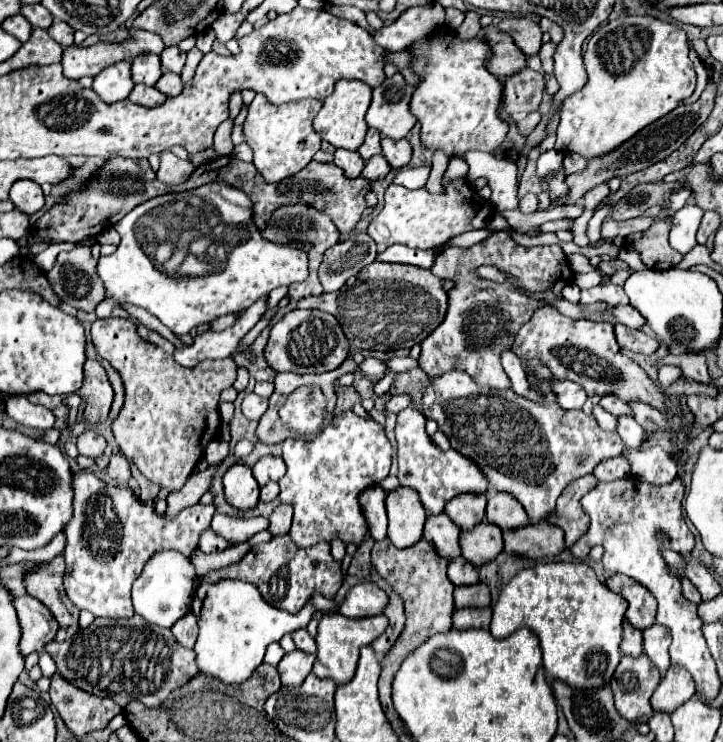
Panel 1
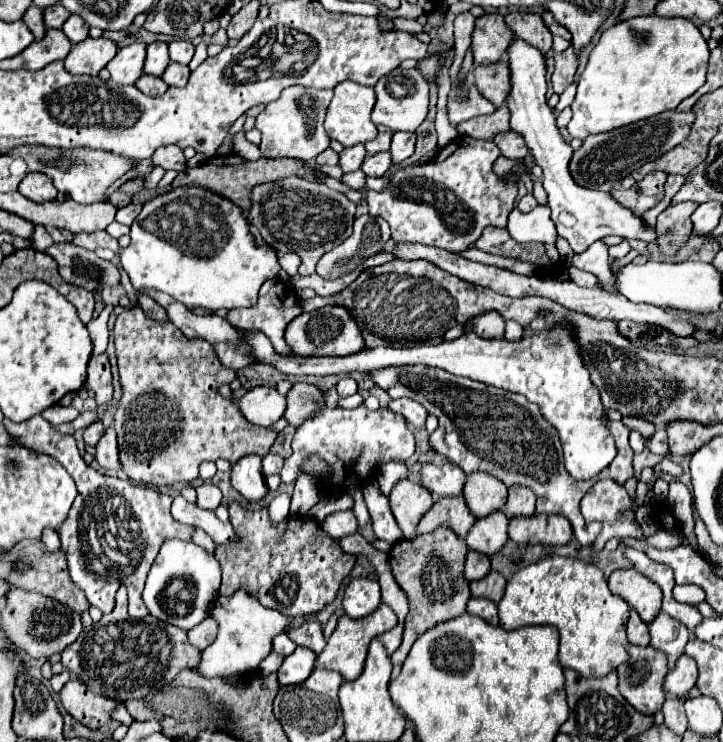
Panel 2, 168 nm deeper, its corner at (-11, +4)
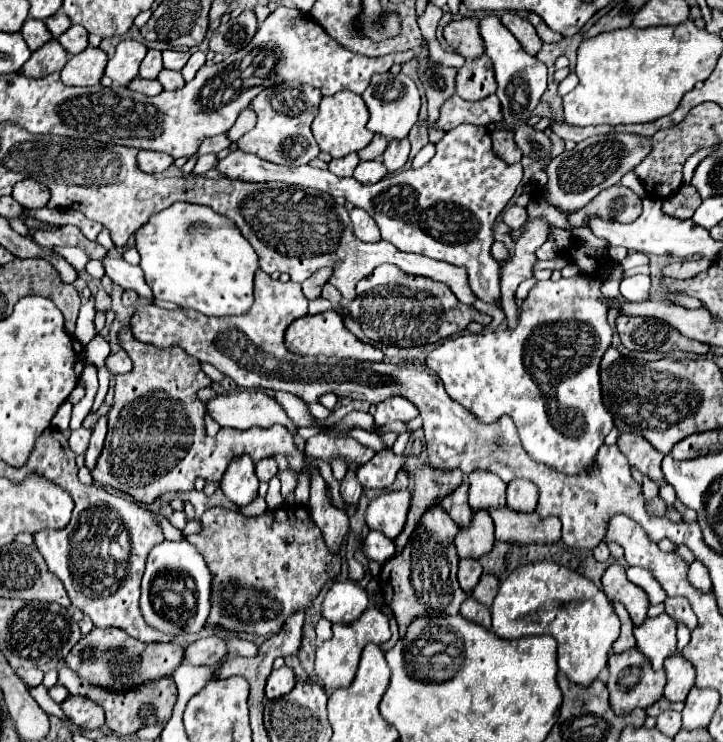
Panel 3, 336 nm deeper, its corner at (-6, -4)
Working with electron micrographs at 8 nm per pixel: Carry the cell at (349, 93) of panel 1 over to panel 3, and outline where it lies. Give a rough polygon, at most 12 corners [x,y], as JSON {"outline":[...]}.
{"outline":[[322,97],[312,121],[320,151],[336,159],[372,141],[362,97]]}

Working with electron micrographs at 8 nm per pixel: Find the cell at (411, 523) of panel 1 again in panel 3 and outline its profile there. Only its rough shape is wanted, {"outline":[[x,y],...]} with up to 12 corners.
{"outline":[[410,491],[370,501],[366,525],[396,539],[406,523]]}

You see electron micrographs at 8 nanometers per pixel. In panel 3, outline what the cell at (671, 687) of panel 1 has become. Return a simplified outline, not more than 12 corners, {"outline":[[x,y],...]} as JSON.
{"outline":[[680,653],[664,661],[664,697],[684,701],[694,685],[694,667]]}

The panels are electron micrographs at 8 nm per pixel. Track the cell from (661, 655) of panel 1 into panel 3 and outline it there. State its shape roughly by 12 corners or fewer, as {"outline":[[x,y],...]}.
{"outline":[[666,613],[634,627],[656,671],[676,653],[676,621]]}

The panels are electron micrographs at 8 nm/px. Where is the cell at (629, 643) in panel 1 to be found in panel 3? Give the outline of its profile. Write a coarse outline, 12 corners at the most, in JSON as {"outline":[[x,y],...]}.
{"outline":[[614,601],[614,611],[622,623],[620,637],[612,649],[616,653],[636,647],[634,625],[622,603]]}

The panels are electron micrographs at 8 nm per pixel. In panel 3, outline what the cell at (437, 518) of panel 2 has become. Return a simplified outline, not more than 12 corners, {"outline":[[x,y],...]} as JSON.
{"outline":[[468,481],[446,495],[442,509],[464,527],[472,519]]}

